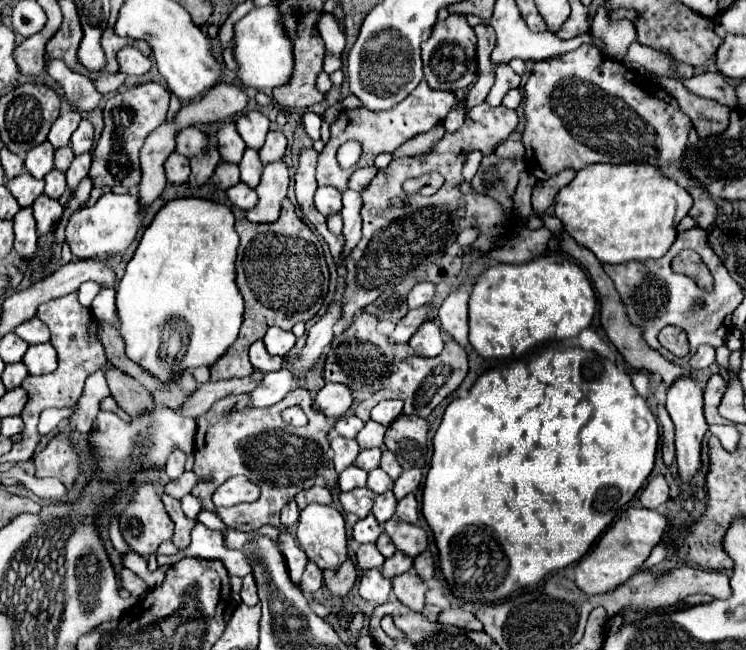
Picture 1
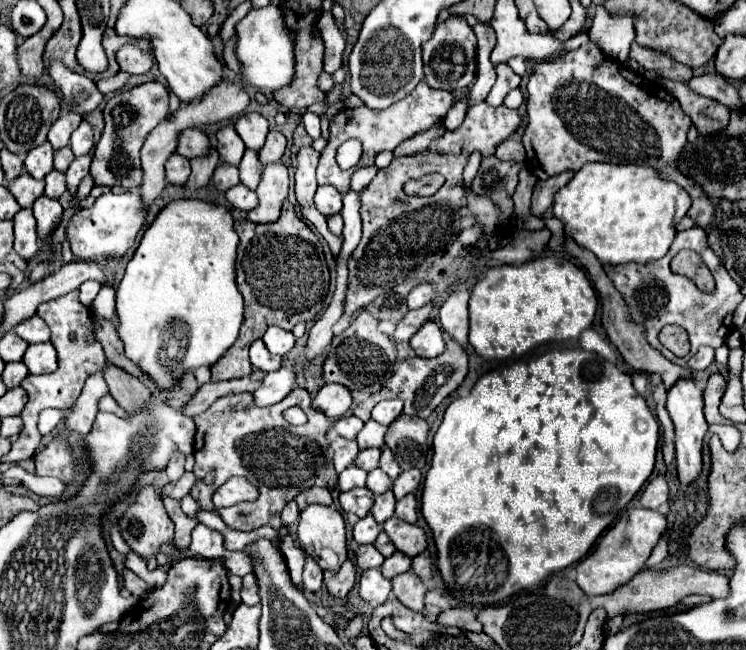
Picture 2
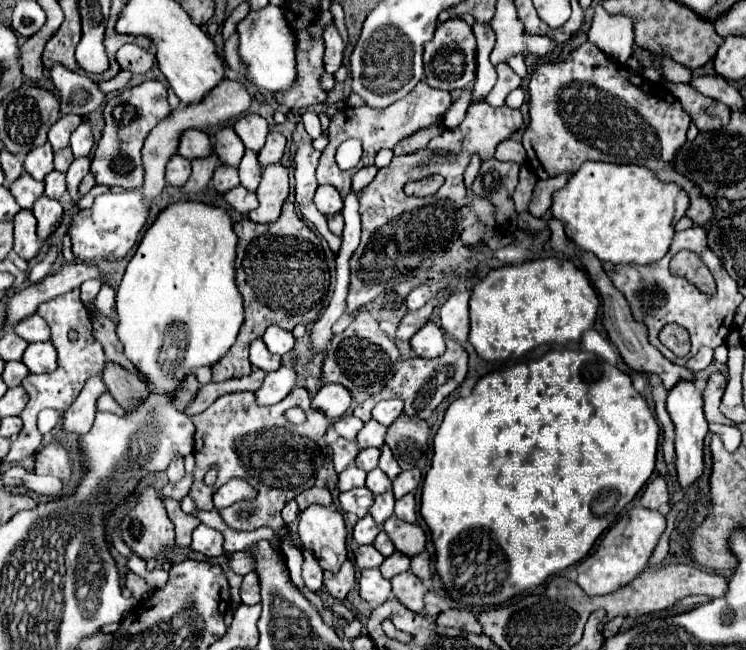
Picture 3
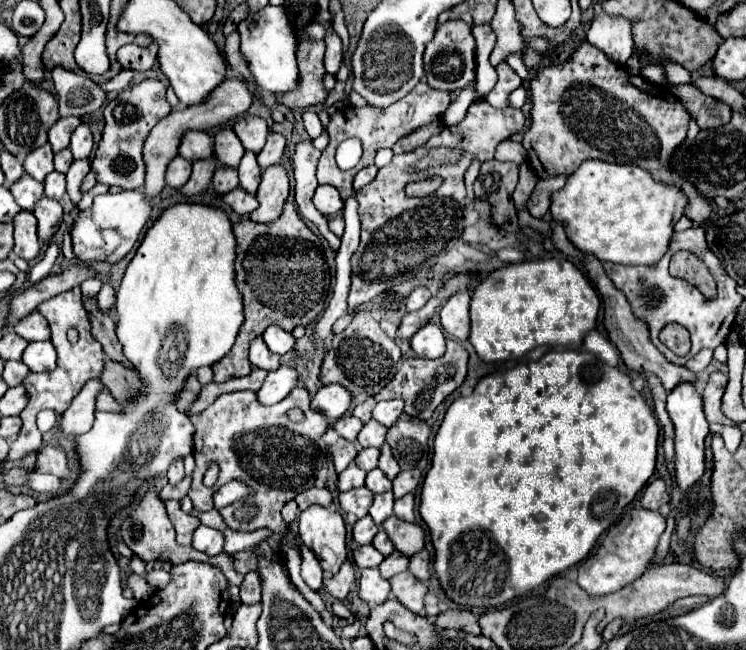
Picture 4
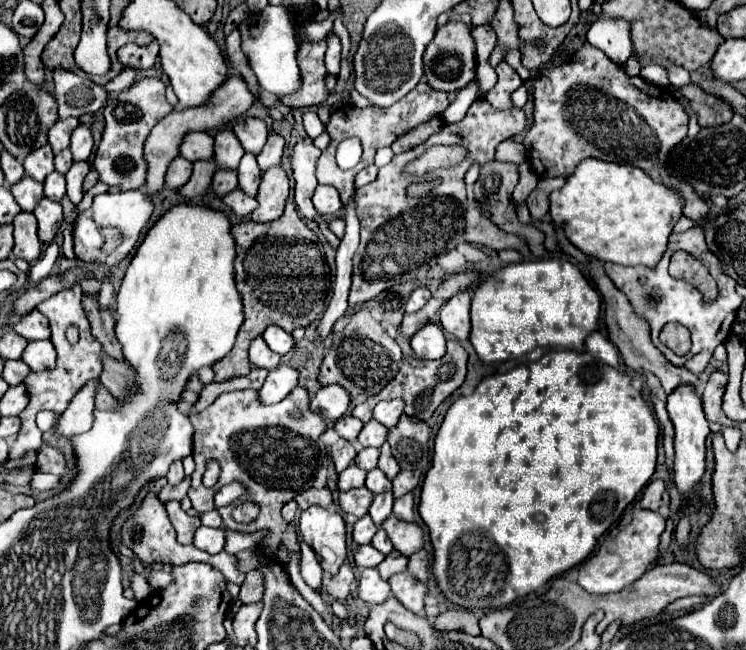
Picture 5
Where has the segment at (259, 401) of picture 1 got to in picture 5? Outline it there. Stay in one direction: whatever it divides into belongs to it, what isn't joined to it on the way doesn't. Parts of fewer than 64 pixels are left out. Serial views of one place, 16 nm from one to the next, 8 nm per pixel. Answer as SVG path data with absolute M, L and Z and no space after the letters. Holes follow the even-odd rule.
M280 364L280 368L272 370L266 376L264 386L258 390L262 404L276 404L286 398L298 384L298 370L292 366Z

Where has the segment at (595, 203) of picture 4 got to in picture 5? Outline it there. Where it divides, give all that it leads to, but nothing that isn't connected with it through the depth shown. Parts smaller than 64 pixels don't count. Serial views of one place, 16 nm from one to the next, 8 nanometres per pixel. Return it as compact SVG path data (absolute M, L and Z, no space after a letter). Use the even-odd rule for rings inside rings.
M584 160L566 184L550 194L552 222L562 226L566 238L584 254L622 266L656 266L682 210L684 198L676 188L654 182L642 168L604 160Z

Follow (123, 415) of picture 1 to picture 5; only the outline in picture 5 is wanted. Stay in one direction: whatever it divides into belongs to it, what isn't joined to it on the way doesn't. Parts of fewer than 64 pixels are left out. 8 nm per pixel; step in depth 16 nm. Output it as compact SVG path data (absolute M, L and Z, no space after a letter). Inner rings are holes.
M102 385L98 388L95 396L95 407L99 410L116 410L119 408L119 404L110 392Z

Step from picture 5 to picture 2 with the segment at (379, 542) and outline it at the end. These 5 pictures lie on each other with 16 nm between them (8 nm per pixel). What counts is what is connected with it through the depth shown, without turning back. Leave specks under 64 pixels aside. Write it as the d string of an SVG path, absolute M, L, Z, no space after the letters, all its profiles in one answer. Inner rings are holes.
M380 532L380 536L376 538L376 542L374 542L374 546L388 558L388 556L392 556L394 552L396 552L396 548L394 548L394 544L392 544L392 540L388 540L388 536L386 536L386 532Z

